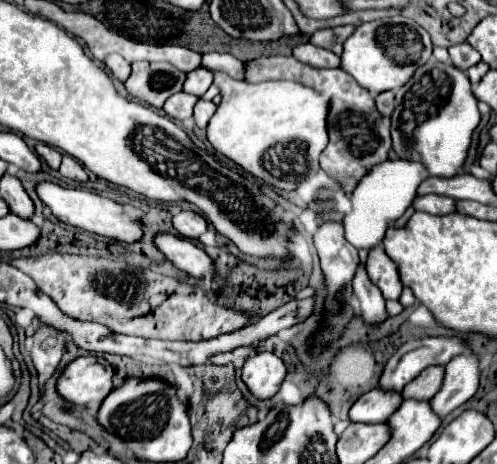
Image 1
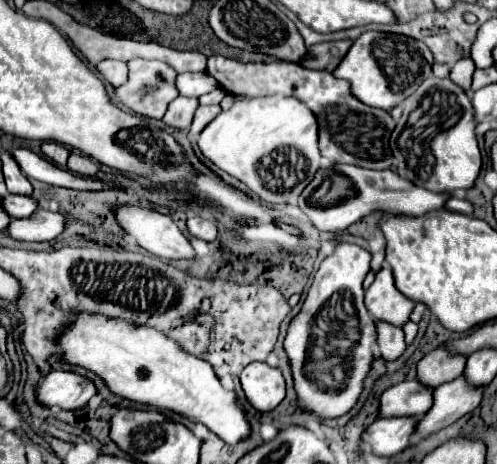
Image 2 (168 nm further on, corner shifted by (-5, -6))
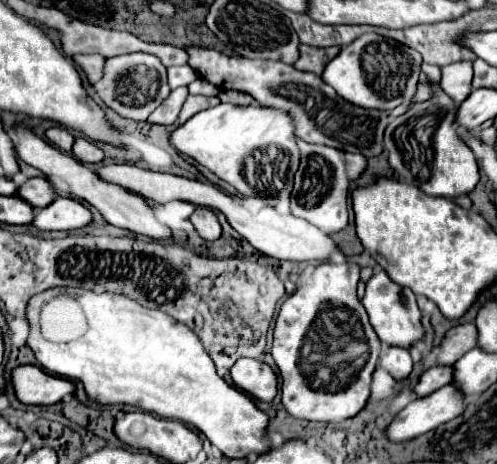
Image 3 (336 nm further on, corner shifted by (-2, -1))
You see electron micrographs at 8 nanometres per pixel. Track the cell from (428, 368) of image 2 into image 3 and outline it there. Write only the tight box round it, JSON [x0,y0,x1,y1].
[437,323,477,365]

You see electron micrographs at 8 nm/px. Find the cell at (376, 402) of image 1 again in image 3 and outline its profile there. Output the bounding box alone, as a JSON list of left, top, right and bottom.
[413,367,453,397]

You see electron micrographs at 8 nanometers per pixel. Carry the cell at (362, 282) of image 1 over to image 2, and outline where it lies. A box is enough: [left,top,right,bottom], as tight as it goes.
[376,322,406,362]

